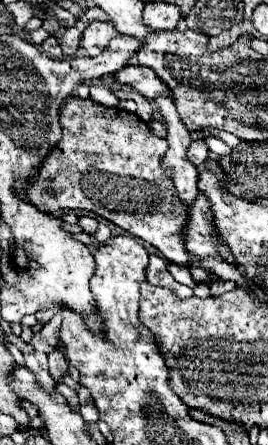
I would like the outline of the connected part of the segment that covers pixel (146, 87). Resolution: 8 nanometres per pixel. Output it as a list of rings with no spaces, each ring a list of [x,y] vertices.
[[[127,64],[123,70],[119,70],[115,74],[115,82],[119,84],[129,84],[133,86],[137,92],[141,92],[145,98],[153,98],[161,92],[169,94],[169,88],[161,82],[161,78],[157,78],[157,74],[153,74],[153,70],[145,68],[145,66],[133,66]]]

